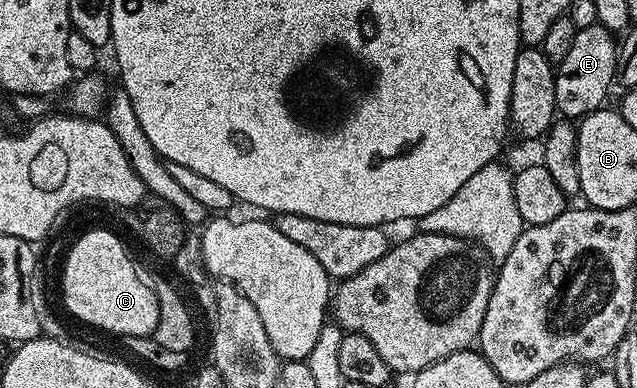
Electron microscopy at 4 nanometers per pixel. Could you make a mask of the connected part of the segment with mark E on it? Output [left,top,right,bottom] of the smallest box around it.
[556,23,618,121]

